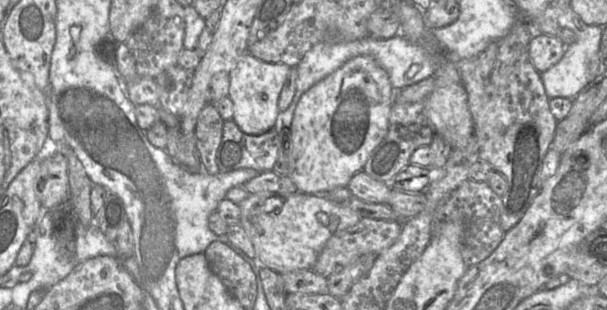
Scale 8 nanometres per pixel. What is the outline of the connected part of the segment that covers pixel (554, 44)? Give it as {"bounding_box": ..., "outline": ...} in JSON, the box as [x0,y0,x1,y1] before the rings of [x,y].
{"bounding_box":[527,33,565,73],"outline":[[[534,33],[527,50],[534,68],[542,73],[561,60],[565,52],[565,45],[556,36]]]}

